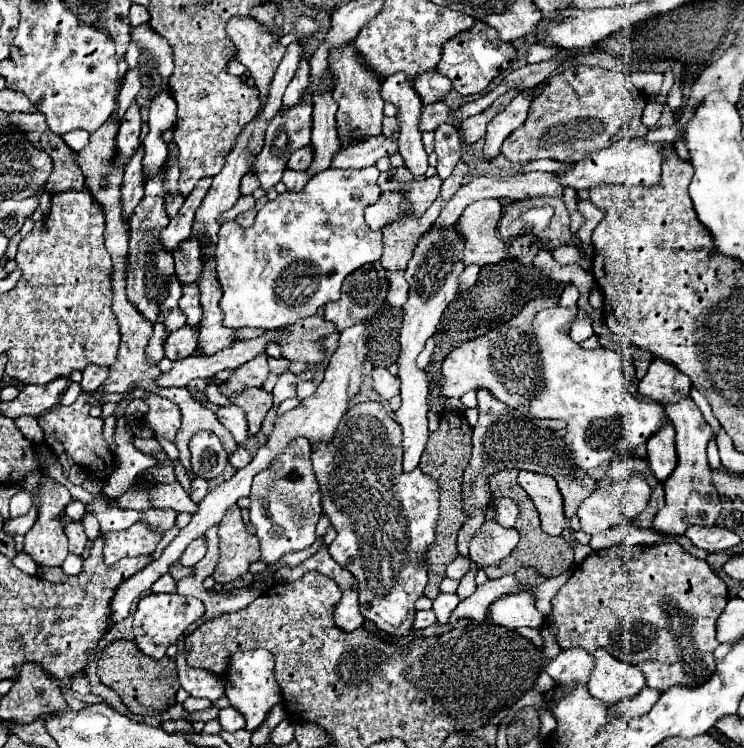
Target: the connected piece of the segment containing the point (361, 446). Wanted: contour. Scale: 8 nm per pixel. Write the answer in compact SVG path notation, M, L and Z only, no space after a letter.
M367 401L367 403L359 403L359 405L353 405L349 407L343 417L341 417L341 423L333 435L333 439L329 443L321 443L321 441L315 441L311 443L311 461L313 461L313 471L317 475L317 481L319 481L319 489L321 489L321 495L323 495L323 515L329 517L329 521L333 523L333 529L337 531L337 537L335 541L331 543L329 547L329 555L341 565L345 567L347 571L351 571L359 583L359 607L361 607L361 615L367 617L369 621L373 621L381 631L389 633L389 635L397 635L397 637L405 637L409 635L409 631L413 629L411 623L413 623L413 615L415 615L415 601L421 596L425 596L425 583L427 583L427 561L423 559L425 553L429 551L433 539L435 539L435 525L439 521L439 483L437 479L433 479L431 475L423 473L421 467L405 473L403 467L401 467L401 459L403 459L403 447L401 447L401 427L395 425L395 421L389 417L387 409L377 403L377 401Z

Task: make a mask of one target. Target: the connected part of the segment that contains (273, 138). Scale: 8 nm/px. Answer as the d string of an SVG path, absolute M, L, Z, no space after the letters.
M297 103L291 109L281 109L275 119L271 119L271 127L267 129L265 135L265 145L261 153L255 157L255 167L257 167L257 177L261 183L261 189L271 189L275 187L277 181L281 181L281 175L287 167L287 159L299 149L311 143L311 129L313 129L313 117L311 117L311 103Z

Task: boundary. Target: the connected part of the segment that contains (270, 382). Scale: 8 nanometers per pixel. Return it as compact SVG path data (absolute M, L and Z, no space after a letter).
M271 357L271 359L269 359L269 377L267 377L263 389L271 393L277 377L279 377L287 367L289 367L289 359L275 359L275 357Z

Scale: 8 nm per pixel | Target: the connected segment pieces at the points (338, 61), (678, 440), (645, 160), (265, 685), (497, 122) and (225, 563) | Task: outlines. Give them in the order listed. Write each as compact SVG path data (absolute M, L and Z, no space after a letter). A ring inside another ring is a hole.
M351 43L347 47L343 47L341 55L335 55L335 59L331 59L331 71L335 71L333 99L339 105L339 109L337 109L339 137L349 137L353 133L359 133L357 141L367 141L371 137L381 135L381 119L383 119L383 103L385 103L379 95L381 79L375 79L375 75L371 75L367 71L367 67L363 67L359 63L359 59L355 59L355 47L351 47ZM363 87L367 87L367 91L371 91L371 95L359 95L359 91L363 91Z
M689 395L681 397L675 403L663 403L663 409L677 433L675 435L677 467L669 475L667 483L663 483L665 507L655 515L651 529L663 535L683 535L689 525L713 525L721 511L719 495L711 483L711 473L707 463L707 445L713 437L713 431Z
M623 139L619 143L613 143L611 147L589 155L587 159L579 161L569 171L559 171L559 179L563 179L565 187L573 187L575 191L581 189L593 189L599 185L643 185L653 187L661 181L661 149L663 142L644 142L635 139Z
M257 649L257 651L247 651L247 653L233 653L229 659L227 675L225 675L225 697L229 699L231 707L237 709L245 721L247 721L247 731L255 731L267 711L275 705L281 703L279 687L273 679L273 655L267 649Z
M521 91L505 111L501 111L499 115L495 115L489 121L487 139L485 139L485 157L495 159L501 153L499 147L501 147L503 139L525 123L527 111L529 111L529 105L533 99L535 97L529 91Z
M231 505L219 523L219 563L211 577L221 585L229 583L247 573L249 565L257 561L259 555L259 539L249 533L239 507Z

